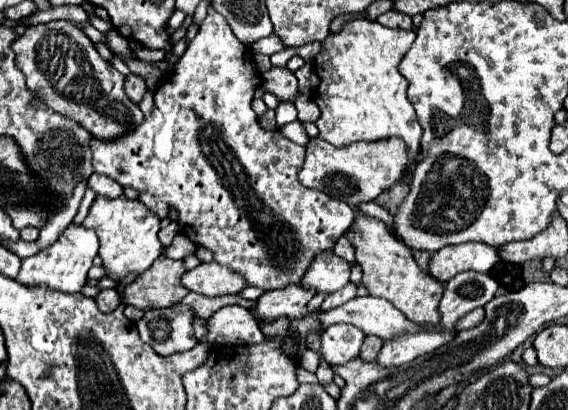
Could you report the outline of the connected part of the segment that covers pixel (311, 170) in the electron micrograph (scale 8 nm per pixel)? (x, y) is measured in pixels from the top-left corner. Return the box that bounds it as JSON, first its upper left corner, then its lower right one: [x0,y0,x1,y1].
[299,138,411,206]

